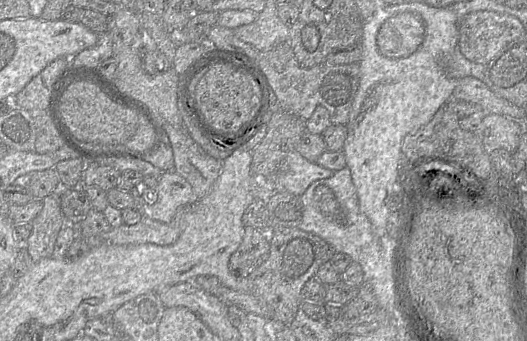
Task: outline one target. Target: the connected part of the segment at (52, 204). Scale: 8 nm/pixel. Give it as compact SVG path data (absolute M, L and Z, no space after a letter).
M59 191L43 198L43 208L31 223L32 232L22 245L28 250L33 262L52 257L58 233L66 224Z

